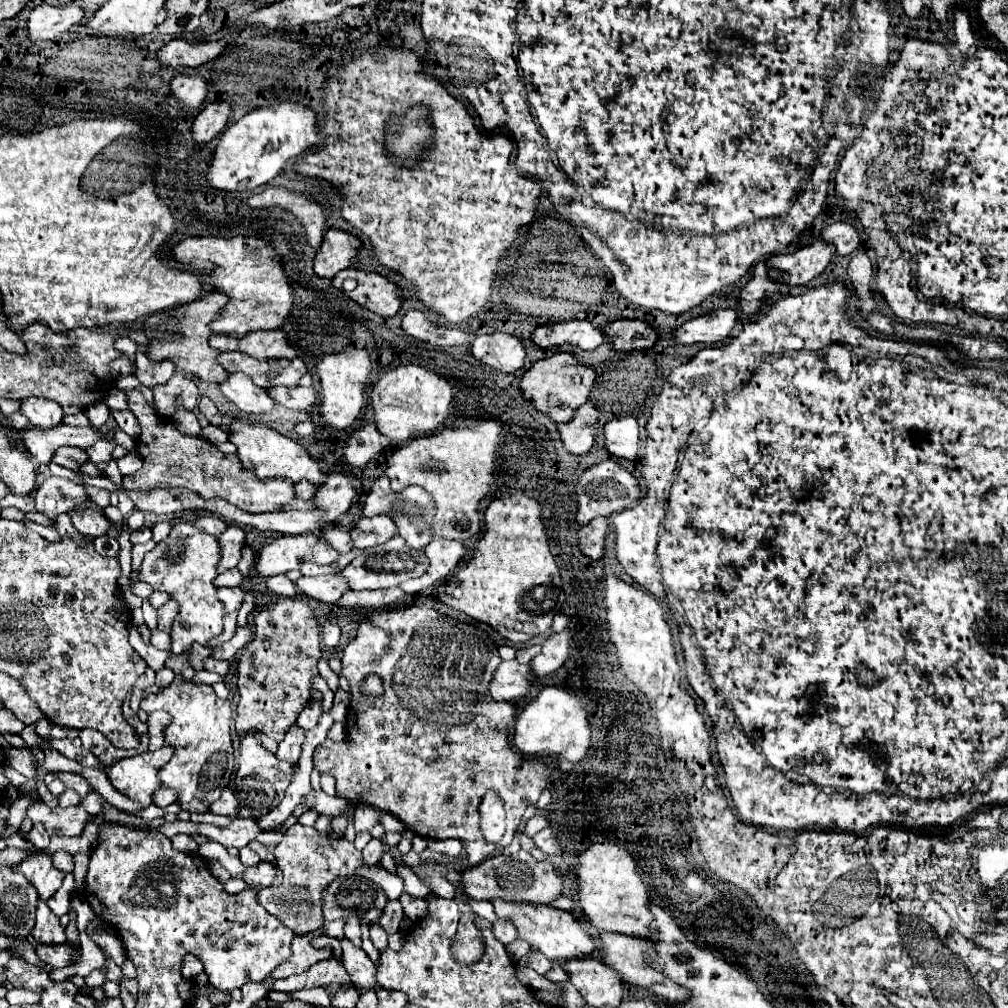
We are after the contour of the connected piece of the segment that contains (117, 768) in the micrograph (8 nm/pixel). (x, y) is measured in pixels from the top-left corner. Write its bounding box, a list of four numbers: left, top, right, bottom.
[106,745,172,807]

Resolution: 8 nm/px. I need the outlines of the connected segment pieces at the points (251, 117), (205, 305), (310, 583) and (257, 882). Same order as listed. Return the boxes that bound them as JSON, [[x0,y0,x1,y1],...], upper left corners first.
[[206,101,322,193],[144,291,228,385],[296,573,348,603],[240,861,276,889]]

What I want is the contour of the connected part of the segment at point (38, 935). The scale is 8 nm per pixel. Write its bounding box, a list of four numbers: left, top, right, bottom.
[32,901,66,945]

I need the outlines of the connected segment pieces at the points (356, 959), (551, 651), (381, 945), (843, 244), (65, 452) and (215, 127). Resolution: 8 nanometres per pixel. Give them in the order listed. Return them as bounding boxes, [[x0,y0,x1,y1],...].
[[340,937,376,993],[530,629,572,677],[370,922,388,953],[820,223,860,257],[52,447,88,471],[192,103,232,147]]

